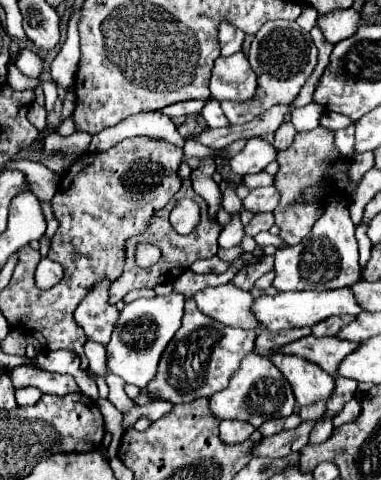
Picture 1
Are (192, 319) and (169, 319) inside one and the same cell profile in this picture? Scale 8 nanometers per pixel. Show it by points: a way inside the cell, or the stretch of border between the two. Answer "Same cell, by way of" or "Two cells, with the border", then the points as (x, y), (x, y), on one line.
Two cells, with the border (146, 390), (148, 383), (157, 375), (158, 365), (167, 344), (169, 344), (177, 330), (182, 326), (185, 297), (184, 294), (175, 292)

